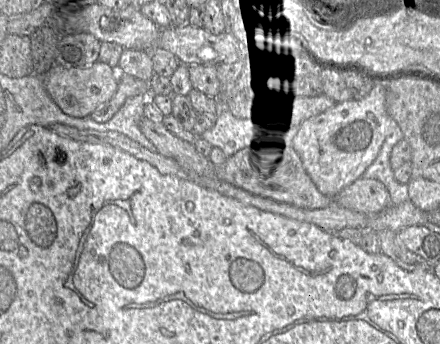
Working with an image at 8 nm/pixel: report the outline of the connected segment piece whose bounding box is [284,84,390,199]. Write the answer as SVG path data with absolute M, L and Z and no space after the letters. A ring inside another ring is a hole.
M374 84L364 98L336 103L298 125L293 131L289 146L284 147L290 147L298 155L317 189L334 199L344 188L362 177L377 158L389 125L386 84Z

